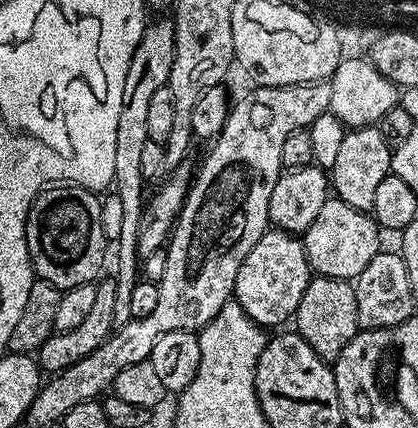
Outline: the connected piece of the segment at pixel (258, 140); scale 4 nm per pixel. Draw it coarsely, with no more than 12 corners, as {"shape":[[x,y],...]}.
{"shape":[[254,85],[209,144],[151,312],[78,353],[50,411],[208,327],[324,85]]}

